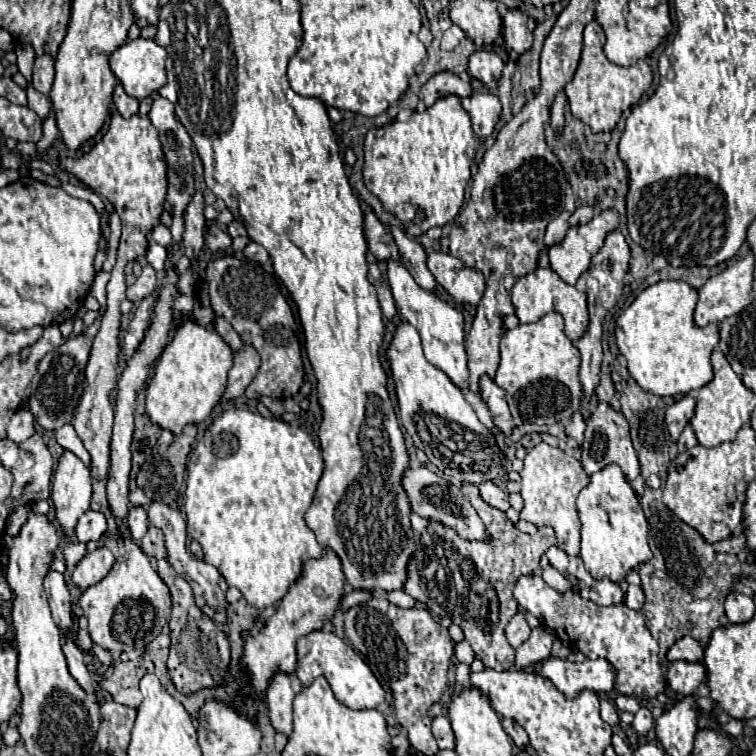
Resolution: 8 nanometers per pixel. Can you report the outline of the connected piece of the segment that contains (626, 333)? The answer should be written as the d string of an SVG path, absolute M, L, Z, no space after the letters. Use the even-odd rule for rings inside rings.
M659 281L647 287L643 293L639 293L637 299L617 317L615 343L619 347L619 353L627 359L629 375L637 381L637 385L643 391L659 397L677 397L697 391L713 379L711 351L719 343L719 329L717 325L707 325L703 329L695 327L693 323L695 305L697 305L697 291L691 285L683 281Z

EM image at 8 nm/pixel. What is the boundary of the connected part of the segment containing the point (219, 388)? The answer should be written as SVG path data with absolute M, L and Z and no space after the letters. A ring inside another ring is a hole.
M185 321L177 329L173 341L161 353L155 375L149 381L145 399L149 419L175 435L179 435L189 423L205 421L225 393L231 365L233 349L221 339L217 331L209 331L195 321Z

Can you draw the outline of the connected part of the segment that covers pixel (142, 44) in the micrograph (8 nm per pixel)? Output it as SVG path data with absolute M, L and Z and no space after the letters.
M153 39L127 41L111 53L111 69L125 91L135 99L145 99L165 83L167 51Z

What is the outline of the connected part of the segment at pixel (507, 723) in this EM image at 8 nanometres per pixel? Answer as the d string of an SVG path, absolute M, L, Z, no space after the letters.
M501 719L501 723L503 723L505 733L513 739L513 743L515 743L517 747L525 749L525 747L529 745L529 737L527 737L527 733L525 733L515 721L511 721L511 719Z

